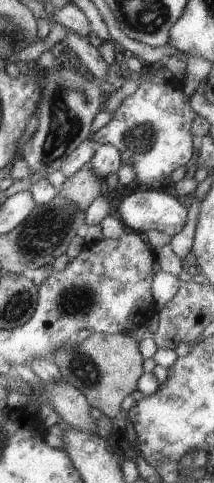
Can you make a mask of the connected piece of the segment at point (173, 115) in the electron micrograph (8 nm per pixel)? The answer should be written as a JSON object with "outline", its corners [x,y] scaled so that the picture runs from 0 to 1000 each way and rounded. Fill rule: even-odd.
{"outline":[[[664,170],[621,195],[575,207],[537,230],[528,244],[435,277],[458,300],[533,298],[570,319],[579,342],[607,344],[636,360],[631,369],[664,385],[701,385],[766,369],[710,364],[785,364],[813,348],[860,344],[902,315],[911,282],[897,253],[925,244],[883,219],[883,203],[841,182],[771,174]]]}

